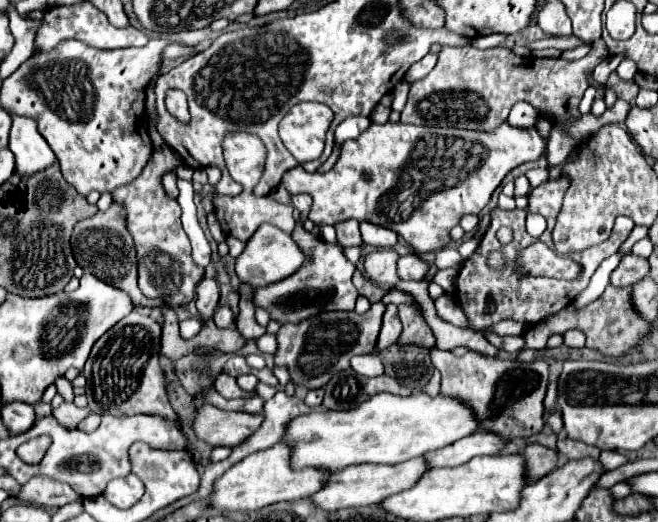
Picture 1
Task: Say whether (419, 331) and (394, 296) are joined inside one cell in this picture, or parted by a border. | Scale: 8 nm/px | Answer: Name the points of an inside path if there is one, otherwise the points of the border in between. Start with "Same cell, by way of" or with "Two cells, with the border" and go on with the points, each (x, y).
Two cells, with the border (398, 306), (400, 304), (419, 304)

